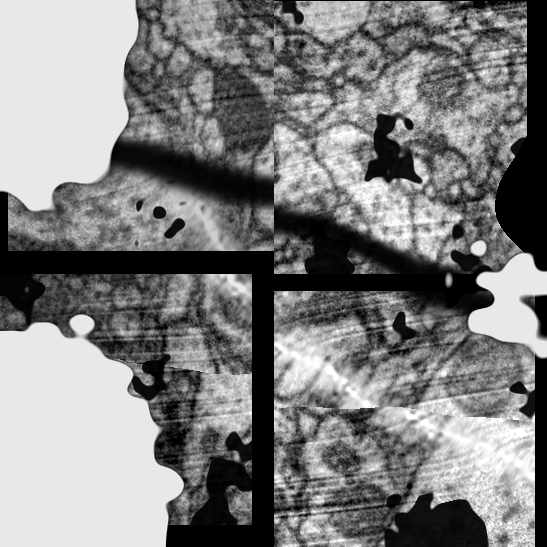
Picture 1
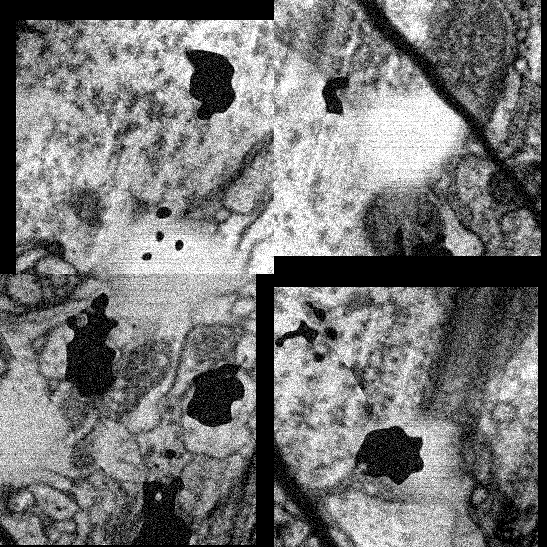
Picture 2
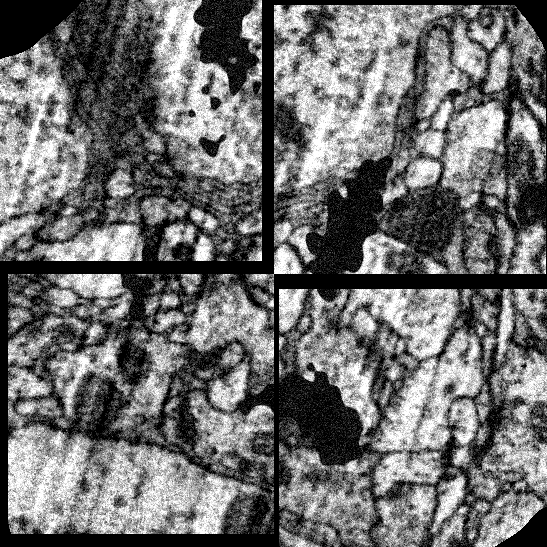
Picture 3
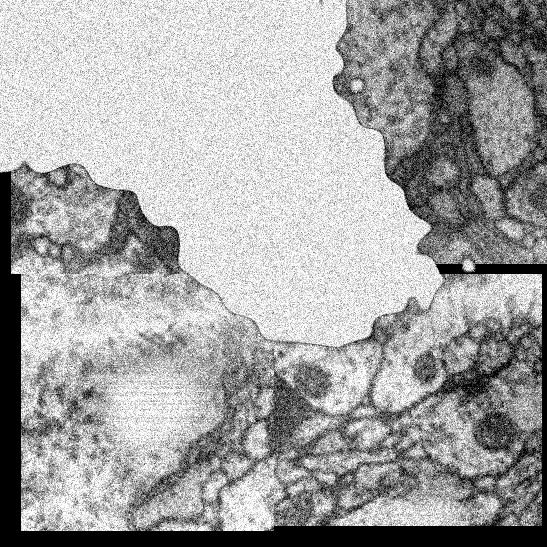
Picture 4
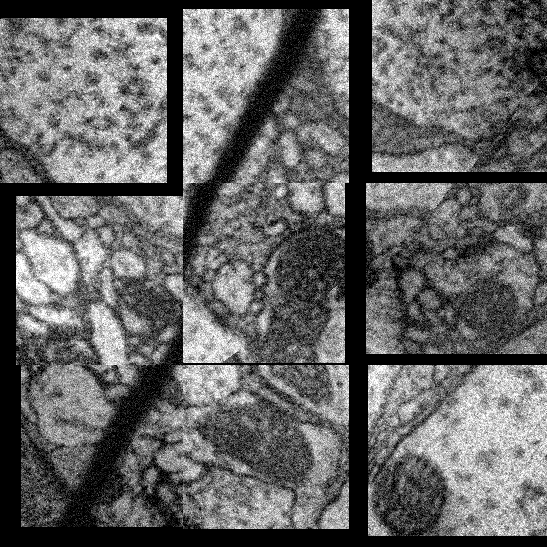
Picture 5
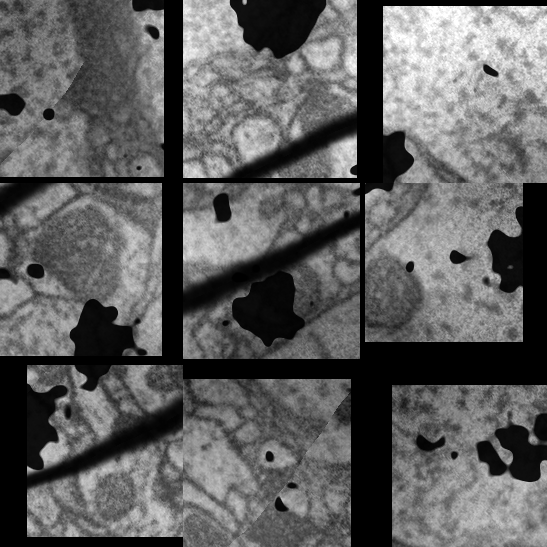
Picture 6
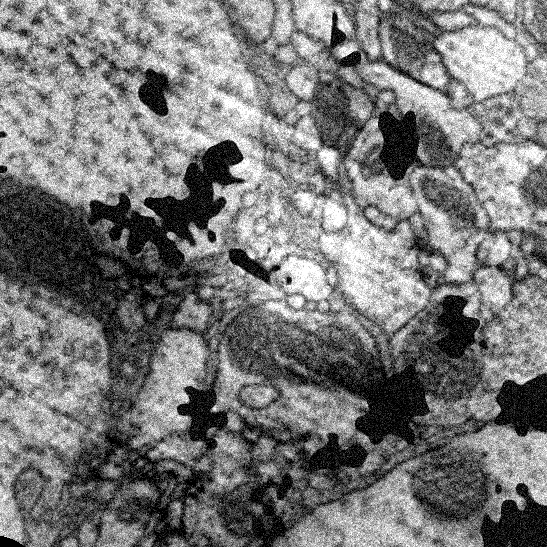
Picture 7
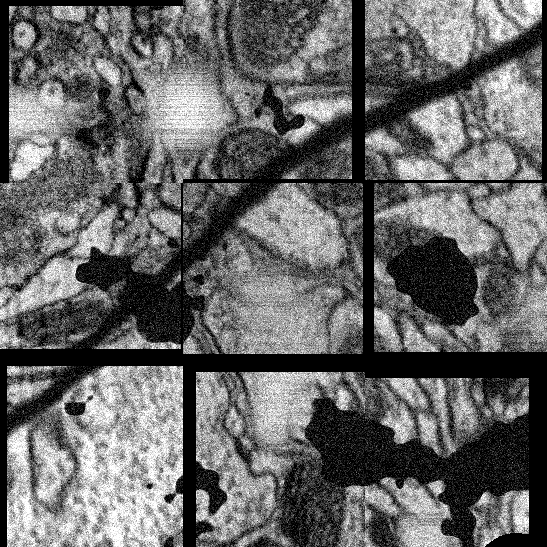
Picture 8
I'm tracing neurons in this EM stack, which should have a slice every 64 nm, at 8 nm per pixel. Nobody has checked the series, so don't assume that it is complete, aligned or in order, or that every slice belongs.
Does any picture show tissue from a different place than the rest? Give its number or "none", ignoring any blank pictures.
8

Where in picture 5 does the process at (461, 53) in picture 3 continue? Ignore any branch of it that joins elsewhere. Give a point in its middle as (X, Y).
(32, 215)

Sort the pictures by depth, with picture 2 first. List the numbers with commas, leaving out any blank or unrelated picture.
2, 5, 7, 6, 1, 4, 3

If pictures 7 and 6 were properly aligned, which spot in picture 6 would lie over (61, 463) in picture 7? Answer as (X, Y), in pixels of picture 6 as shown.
(534, 539)

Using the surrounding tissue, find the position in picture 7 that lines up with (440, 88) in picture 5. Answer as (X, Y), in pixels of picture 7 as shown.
(80, 398)

